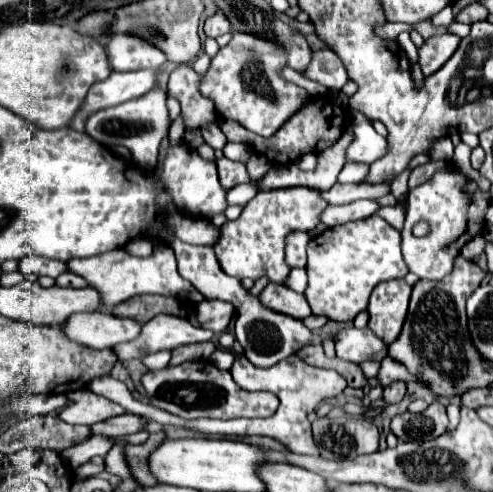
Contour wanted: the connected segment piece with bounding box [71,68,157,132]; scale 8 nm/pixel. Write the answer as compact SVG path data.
M135 70L135 72L111 72L111 76L103 82L95 82L89 88L89 94L83 104L83 112L73 120L71 128L83 130L87 116L101 108L117 106L121 102L139 98L141 94L149 92L157 82L157 70Z

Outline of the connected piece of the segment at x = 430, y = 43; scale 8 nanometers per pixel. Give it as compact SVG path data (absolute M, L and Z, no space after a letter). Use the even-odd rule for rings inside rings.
M449 32L427 38L425 44L419 48L419 66L421 66L423 74L429 76L429 74L437 72L457 50L459 40L461 40L459 36L449 34Z

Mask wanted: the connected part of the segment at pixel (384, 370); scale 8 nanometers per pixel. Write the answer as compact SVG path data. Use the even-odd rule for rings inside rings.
M385 358L385 360L381 362L381 370L377 372L377 380L379 380L379 384L385 388L387 384L391 384L391 382L395 382L395 380L409 382L409 380L413 380L413 376L407 372L407 368L405 368L403 364L399 364L399 362L391 360L391 358Z

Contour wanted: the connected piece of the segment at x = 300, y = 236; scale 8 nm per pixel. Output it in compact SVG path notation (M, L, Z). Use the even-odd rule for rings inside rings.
M293 232L287 238L287 264L291 268L303 268L305 266L305 258L307 258L307 244L309 244L311 236L307 232Z

